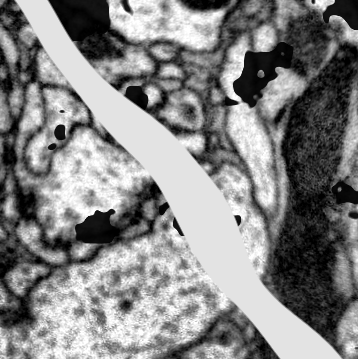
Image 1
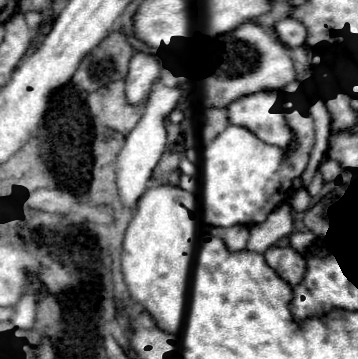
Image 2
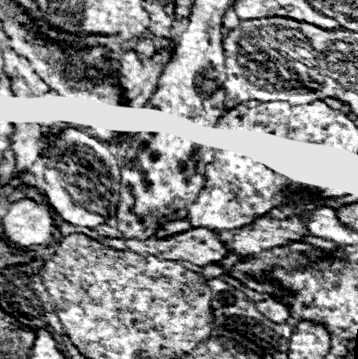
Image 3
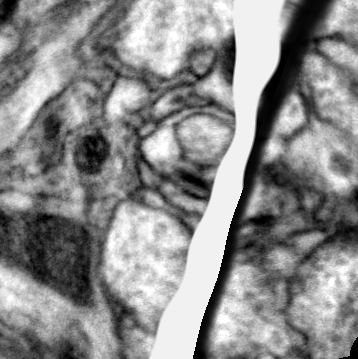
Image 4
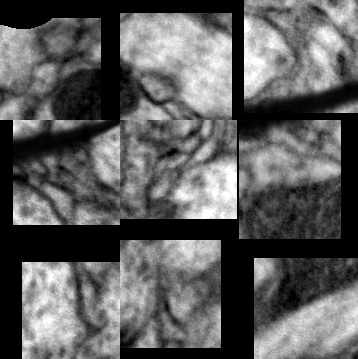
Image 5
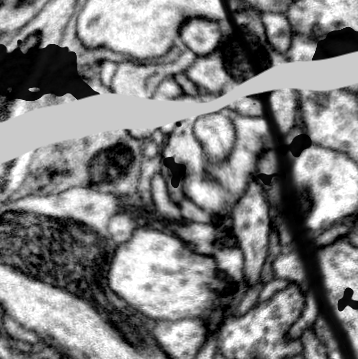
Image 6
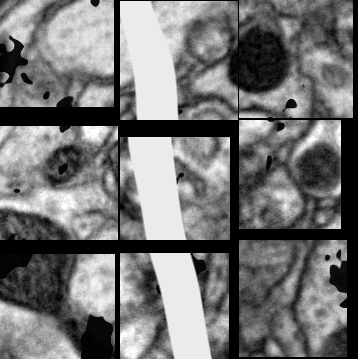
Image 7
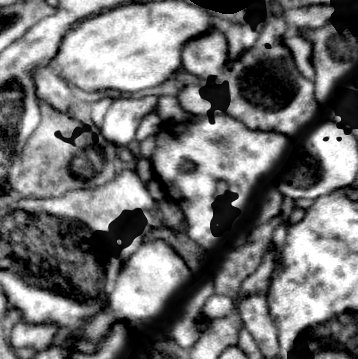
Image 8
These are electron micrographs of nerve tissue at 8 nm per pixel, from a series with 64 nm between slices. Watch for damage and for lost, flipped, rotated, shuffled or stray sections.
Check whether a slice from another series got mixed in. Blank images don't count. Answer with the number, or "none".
3

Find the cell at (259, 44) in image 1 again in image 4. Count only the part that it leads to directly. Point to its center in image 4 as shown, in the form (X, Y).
(128, 97)

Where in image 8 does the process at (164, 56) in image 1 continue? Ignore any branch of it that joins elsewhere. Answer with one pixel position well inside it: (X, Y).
(205, 56)

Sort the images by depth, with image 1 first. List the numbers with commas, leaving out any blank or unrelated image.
1, 2, 4, 5, 6, 7, 8

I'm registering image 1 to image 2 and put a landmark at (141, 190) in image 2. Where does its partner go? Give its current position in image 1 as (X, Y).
(255, 180)

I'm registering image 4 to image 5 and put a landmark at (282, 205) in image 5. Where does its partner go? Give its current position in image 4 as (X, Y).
(60, 230)

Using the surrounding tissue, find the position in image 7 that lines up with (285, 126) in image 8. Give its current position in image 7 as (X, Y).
(267, 105)

